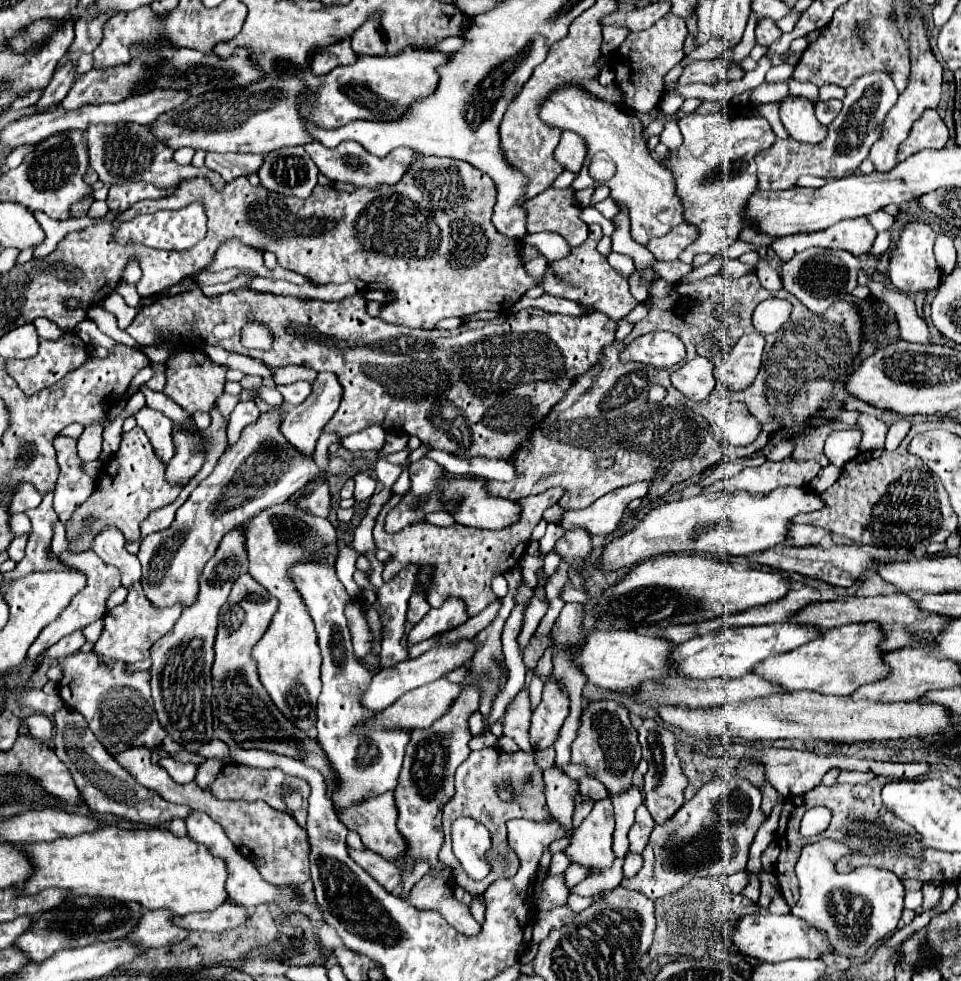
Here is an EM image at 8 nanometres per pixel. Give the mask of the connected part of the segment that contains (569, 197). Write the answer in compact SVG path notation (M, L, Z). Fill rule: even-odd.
M549 185L543 193L539 193L537 197L529 199L525 203L527 209L527 231L529 233L537 233L537 231L557 231L559 235L563 235L565 239L569 239L569 245L581 245L587 239L589 231L588 224L581 221L581 207L577 203L575 197L575 189L567 187L567 189L555 189L553 185Z

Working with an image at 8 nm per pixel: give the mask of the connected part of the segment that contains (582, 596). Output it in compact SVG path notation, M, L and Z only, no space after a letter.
M570 582L563 587L561 598L565 603L578 601L578 603L582 605L585 605L589 600L588 595L585 592L575 589Z

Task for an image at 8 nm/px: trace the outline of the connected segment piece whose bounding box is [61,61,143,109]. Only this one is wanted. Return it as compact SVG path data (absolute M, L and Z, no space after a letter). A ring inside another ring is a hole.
M135 61L129 67L115 67L107 71L95 71L81 75L75 79L69 95L63 99L63 109L81 109L85 105L103 105L103 103L119 103L129 97L129 85L139 81L143 73L143 65Z

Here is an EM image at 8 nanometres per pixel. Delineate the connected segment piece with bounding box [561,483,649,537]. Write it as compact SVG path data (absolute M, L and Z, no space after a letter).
M635 483L611 491L597 499L591 507L583 511L565 511L561 519L561 527L569 529L585 529L591 537L595 535L609 535L617 529L623 511L627 509L629 501L647 493L647 483Z

